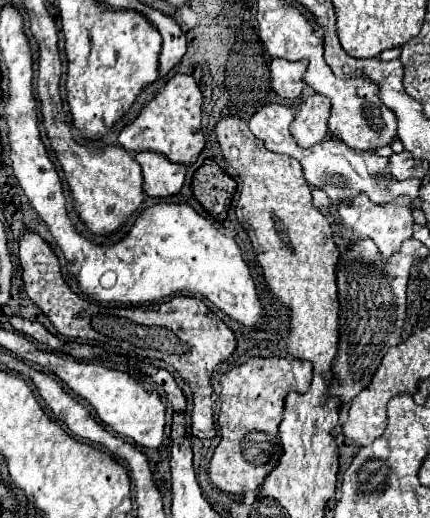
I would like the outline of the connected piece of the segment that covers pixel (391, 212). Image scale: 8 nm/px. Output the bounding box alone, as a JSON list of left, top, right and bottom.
[337,195,413,261]

